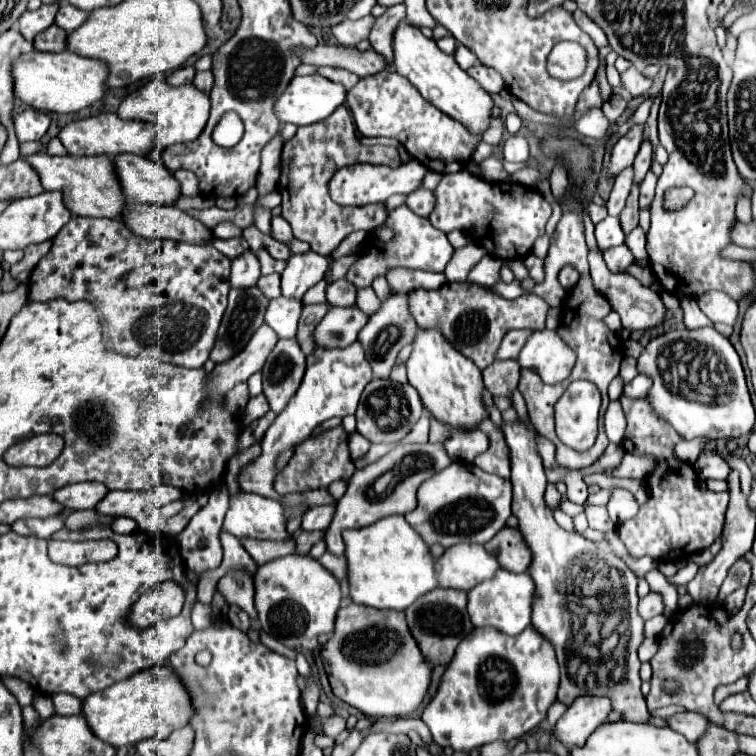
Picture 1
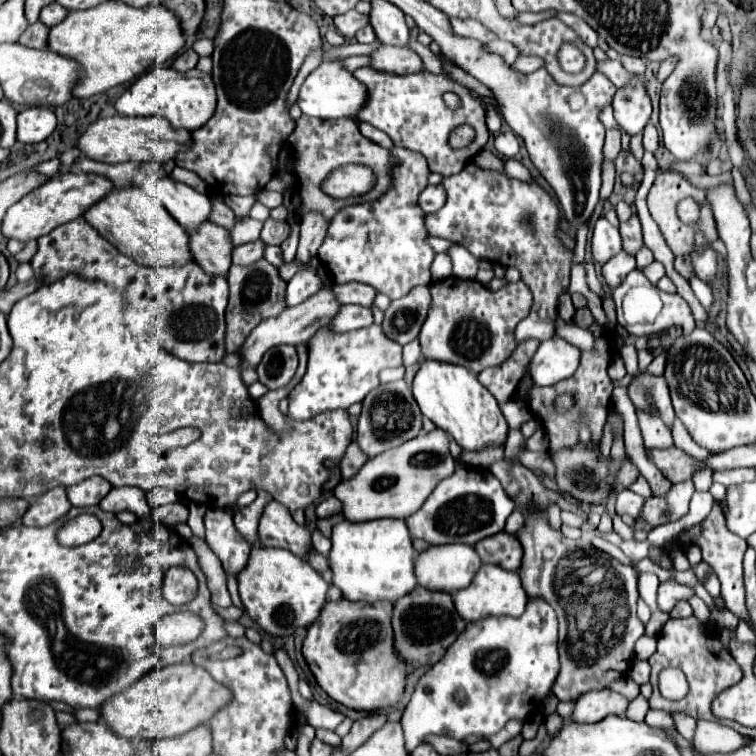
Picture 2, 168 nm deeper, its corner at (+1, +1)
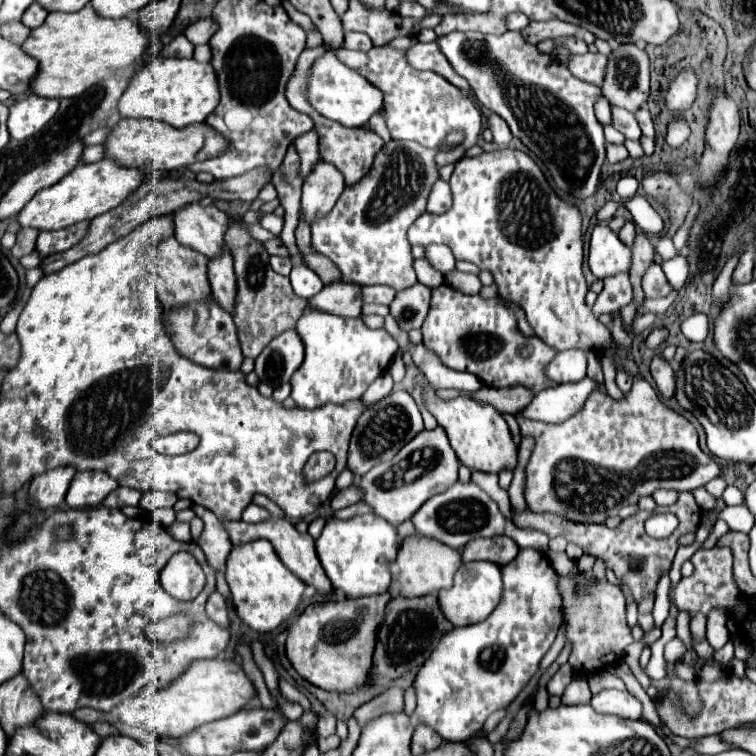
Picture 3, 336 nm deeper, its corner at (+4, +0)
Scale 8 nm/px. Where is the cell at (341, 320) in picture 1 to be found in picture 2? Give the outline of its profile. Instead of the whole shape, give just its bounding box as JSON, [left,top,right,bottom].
[328,305,374,333]

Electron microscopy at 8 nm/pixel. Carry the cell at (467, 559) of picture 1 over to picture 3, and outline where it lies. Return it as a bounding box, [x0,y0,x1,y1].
[387,534,461,596]

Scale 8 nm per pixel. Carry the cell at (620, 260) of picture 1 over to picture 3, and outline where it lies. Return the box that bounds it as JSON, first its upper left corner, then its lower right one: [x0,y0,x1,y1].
[593,274,633,316]

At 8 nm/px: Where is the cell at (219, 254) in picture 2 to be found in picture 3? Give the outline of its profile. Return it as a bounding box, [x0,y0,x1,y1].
[209,250,237,316]

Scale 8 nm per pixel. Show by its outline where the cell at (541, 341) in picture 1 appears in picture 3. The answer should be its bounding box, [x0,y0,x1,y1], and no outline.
[547,350,587,384]

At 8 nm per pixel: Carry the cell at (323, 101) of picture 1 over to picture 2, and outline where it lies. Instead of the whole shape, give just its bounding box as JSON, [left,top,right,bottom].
[298,61,366,119]

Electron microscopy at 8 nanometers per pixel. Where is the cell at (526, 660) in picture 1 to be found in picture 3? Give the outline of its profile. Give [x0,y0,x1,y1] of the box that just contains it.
[411,548,563,742]

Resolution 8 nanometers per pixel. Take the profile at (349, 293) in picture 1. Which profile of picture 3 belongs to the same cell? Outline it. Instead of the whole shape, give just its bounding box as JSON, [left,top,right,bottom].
[363,286,395,304]

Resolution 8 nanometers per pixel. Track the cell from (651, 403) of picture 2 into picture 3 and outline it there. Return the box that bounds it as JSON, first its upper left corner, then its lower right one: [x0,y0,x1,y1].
[651,354,675,398]

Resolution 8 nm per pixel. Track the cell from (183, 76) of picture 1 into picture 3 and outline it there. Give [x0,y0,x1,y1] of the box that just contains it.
[161,36,193,58]

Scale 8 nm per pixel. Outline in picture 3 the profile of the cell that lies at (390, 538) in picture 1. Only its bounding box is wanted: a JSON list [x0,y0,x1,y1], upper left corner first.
[315,514,399,598]

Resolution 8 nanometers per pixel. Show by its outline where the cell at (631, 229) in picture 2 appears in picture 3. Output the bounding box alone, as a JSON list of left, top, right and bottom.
[629,234,655,300]

